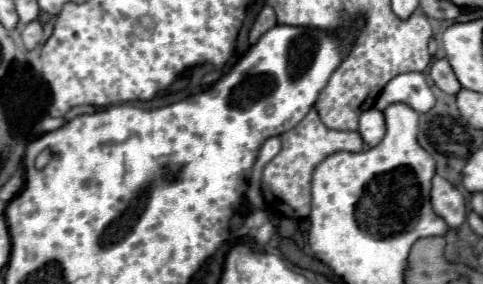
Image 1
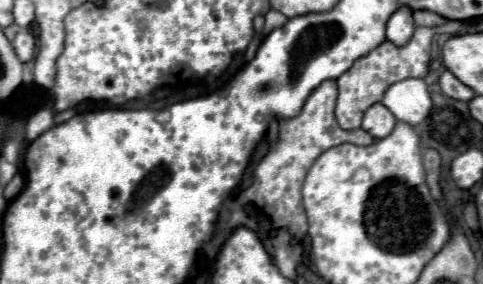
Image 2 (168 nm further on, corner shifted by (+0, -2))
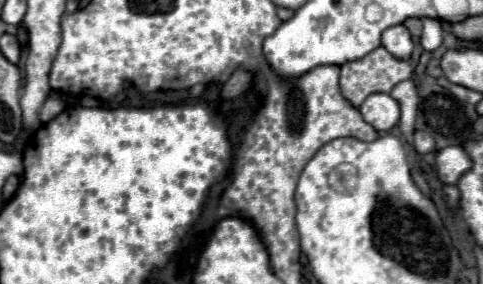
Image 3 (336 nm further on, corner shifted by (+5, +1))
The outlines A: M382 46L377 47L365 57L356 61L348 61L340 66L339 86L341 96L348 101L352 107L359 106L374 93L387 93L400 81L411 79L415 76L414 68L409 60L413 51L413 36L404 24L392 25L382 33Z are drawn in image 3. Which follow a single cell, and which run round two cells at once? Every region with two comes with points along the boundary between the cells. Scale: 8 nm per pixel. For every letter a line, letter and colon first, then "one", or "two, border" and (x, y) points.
A: two, border (382, 46), (394, 56), (408, 59)

